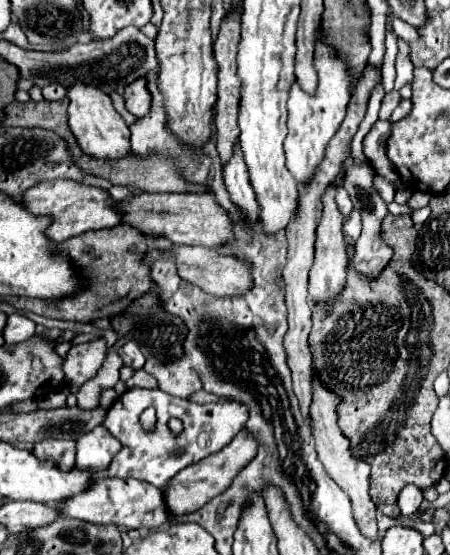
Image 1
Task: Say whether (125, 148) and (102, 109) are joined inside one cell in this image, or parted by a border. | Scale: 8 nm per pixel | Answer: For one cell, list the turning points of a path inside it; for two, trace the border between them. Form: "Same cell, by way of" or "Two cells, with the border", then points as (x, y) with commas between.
Same cell, by way of (107, 135)

